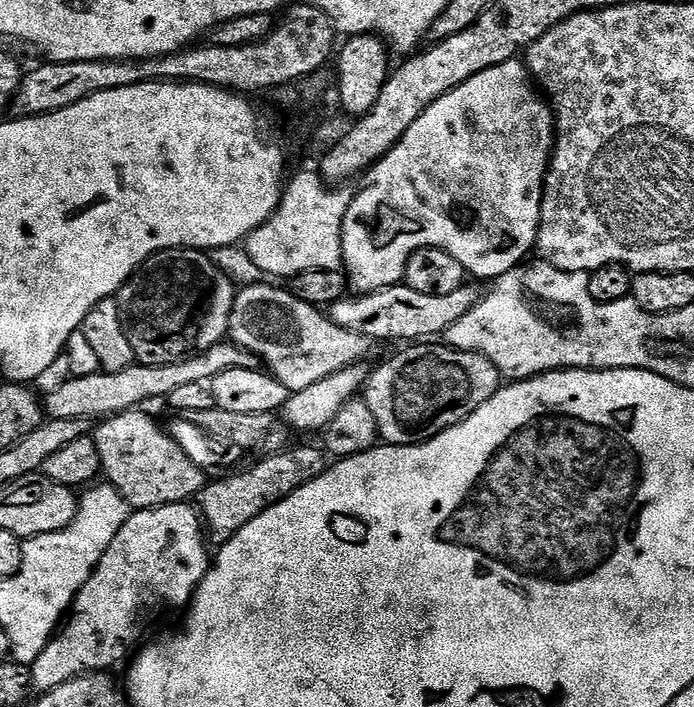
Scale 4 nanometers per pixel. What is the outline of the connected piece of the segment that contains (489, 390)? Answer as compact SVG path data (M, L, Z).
M416 342L405 348L408 349L398 353L393 360L378 365L376 369L373 367L369 371L368 382L362 389L362 399L374 413L380 440L385 445L424 444L445 432L447 428L461 424L502 387L500 371L494 366L494 362L490 362L490 358L482 354L449 348L443 342Z

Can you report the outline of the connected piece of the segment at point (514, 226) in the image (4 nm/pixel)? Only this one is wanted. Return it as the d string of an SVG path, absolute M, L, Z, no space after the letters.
M523 59L507 60L498 66L494 66L490 70L482 70L482 74L478 74L474 78L470 78L462 86L458 86L454 90L450 90L442 98L438 98L438 102L434 102L434 106L430 106L422 114L422 118L418 118L418 122L414 122L414 126L410 126L410 130L406 130L406 134L381 158L377 160L367 172L363 173L362 180L365 180L368 185L359 193L353 195L350 206L346 210L346 218L344 219L344 229L342 230L342 250L344 251L344 266L343 271L348 277L348 286L353 293L365 296L371 292L377 292L383 288L393 288L394 285L401 283L406 274L406 266L410 262L410 258L418 250L423 248L437 248L446 254L450 254L450 258L458 258L458 262L462 262L465 273L469 277L475 278L477 281L488 280L494 282L498 277L505 276L510 270L521 267L529 259L528 251L531 253L536 247L536 235L540 229L540 207L544 201L544 179L548 176L548 166L552 163L552 150L556 146L556 117L553 116L551 107L543 95L538 91L537 85L530 79L528 65Z

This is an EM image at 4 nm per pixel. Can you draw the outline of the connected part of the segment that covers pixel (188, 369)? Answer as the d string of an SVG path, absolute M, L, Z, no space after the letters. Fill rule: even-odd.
M221 342L210 346L210 350L192 356L189 360L179 360L173 364L159 364L150 366L139 362L132 364L126 370L117 372L98 371L89 376L73 376L58 390L47 393L43 397L45 413L51 419L74 418L75 420L87 420L89 422L103 422L111 416L117 416L122 412L139 409L143 400L163 401L174 390L190 383L208 384L218 374L226 370L261 370L262 365L258 357L250 354L250 350L242 350L242 346L231 342Z

